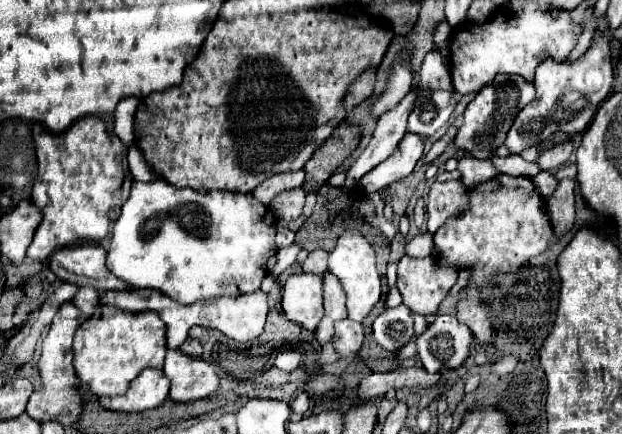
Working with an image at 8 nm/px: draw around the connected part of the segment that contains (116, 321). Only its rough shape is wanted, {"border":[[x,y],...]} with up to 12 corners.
{"border":[[99,305],[73,337],[75,373],[95,397],[163,369],[151,311]]}

